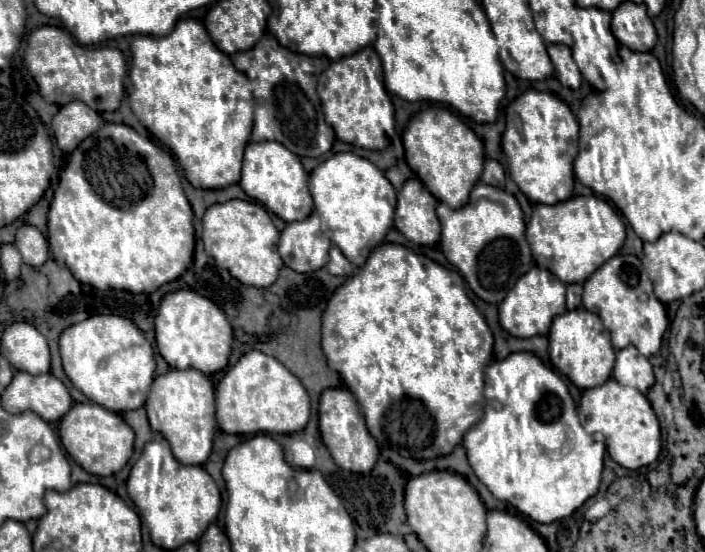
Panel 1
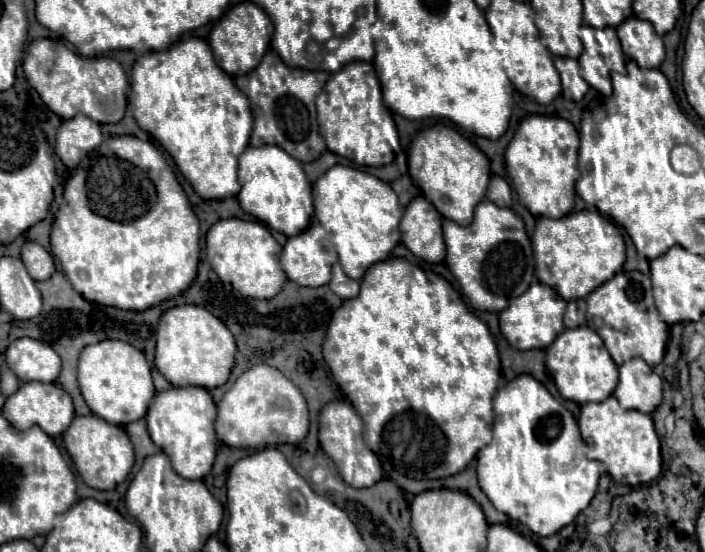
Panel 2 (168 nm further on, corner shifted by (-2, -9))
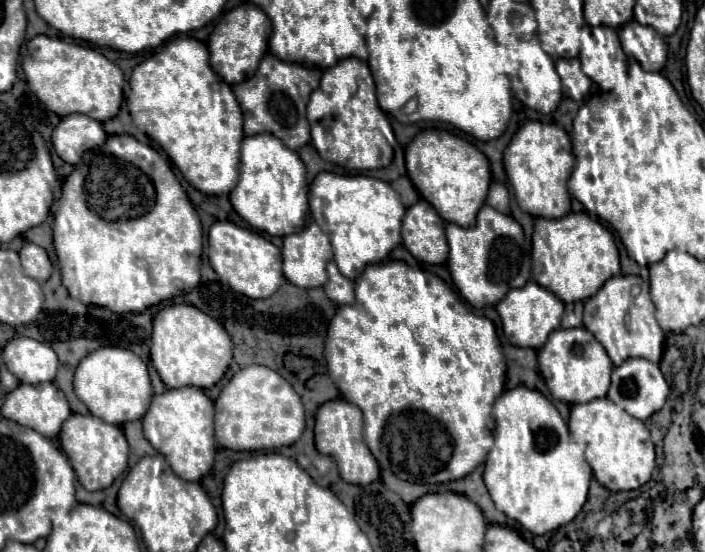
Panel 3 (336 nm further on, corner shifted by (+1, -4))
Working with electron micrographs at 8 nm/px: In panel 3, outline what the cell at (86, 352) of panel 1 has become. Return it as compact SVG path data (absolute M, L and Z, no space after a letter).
M102 346L80 360L74 372L74 392L86 404L86 408L104 422L120 426L124 422L140 420L152 398L148 366L132 350L120 346Z

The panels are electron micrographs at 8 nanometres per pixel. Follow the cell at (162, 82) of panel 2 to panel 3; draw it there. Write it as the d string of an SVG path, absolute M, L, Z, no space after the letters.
M174 38L166 42L166 48L154 52L150 58L140 62L130 76L130 95L126 98L128 110L134 124L152 140L156 140L182 176L202 194L230 194L238 180L238 160L240 160L240 142L244 138L242 130L242 112L240 104L230 88L224 84L212 66L208 64L208 48L196 38Z

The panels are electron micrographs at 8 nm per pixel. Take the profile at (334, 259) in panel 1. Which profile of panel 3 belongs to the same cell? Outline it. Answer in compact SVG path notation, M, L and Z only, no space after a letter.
M332 260L328 262L328 282L324 284L324 292L336 304L354 304L356 302L354 282L342 276Z

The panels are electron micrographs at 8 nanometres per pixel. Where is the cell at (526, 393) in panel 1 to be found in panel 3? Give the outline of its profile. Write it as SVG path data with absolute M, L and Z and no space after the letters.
M516 386L512 390L506 390L496 400L492 416L496 422L494 446L488 452L488 458L484 462L484 484L496 508L504 512L508 518L520 522L532 534L546 534L574 520L574 516L580 512L580 508L586 502L592 468L584 460L582 450L578 450L578 444L572 440L572 434L568 432L568 424L554 408L554 404L538 390Z

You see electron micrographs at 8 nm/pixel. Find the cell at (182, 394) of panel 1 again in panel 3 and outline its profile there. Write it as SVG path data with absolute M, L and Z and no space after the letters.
M184 386L154 394L146 416L142 418L146 440L166 456L170 468L182 480L198 482L212 468L214 462L214 402L196 386Z

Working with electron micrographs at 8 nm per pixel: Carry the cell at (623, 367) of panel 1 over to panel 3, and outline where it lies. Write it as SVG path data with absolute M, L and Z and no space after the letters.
M628 358L624 364L614 368L614 372L612 372L612 386L608 390L608 398L616 406L624 408L630 416L646 420L650 414L658 412L664 406L668 390L670 390L668 382L662 376L658 364L652 364L652 362L644 360L644 358Z

